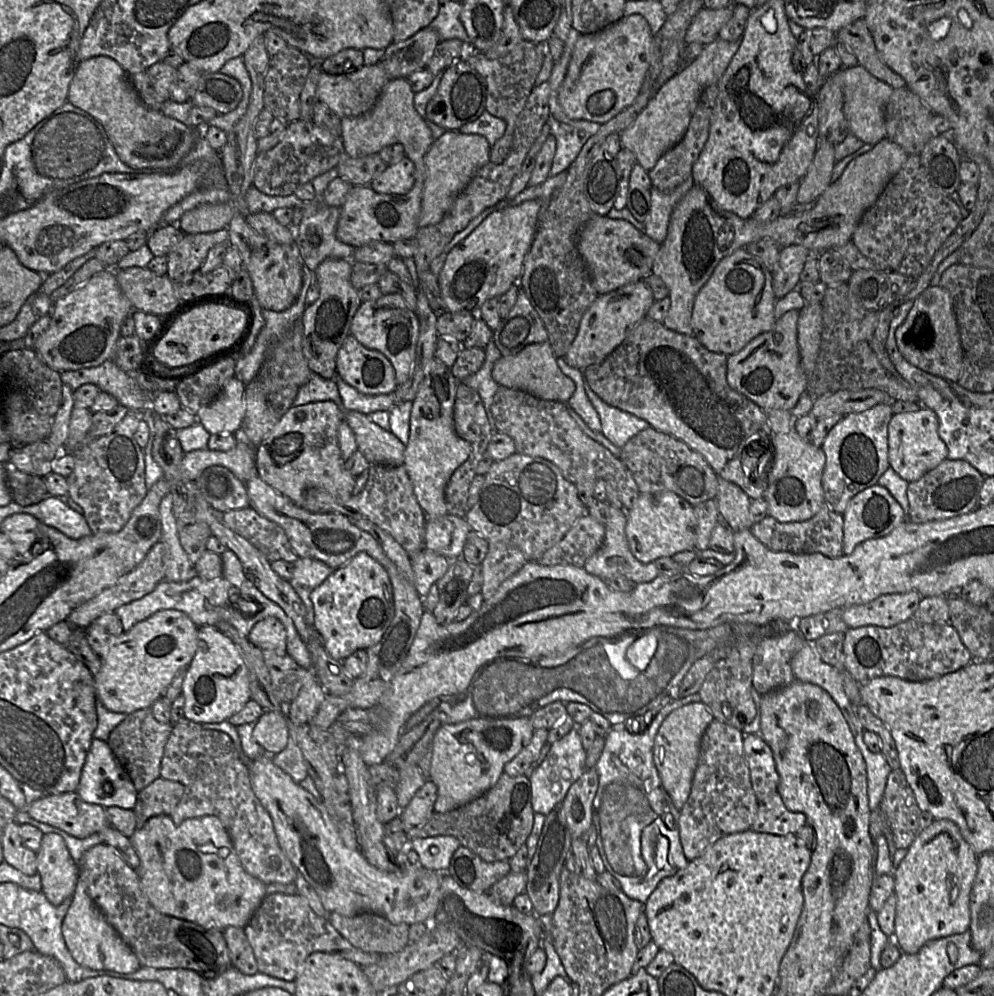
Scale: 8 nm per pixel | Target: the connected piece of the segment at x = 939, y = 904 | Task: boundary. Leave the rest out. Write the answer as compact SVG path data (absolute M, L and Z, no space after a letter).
M935 819L907 848L907 854L894 871L897 897L894 942L902 953L915 954L928 941L970 929L970 896L978 871L978 856L962 836L959 827L948 819Z

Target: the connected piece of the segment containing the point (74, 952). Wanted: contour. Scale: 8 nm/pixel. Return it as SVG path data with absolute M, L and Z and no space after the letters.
M82 871L79 873L71 904L61 926L65 944L73 959L92 970L112 970L121 974L135 972L141 967L136 955L91 900L86 887L86 872Z

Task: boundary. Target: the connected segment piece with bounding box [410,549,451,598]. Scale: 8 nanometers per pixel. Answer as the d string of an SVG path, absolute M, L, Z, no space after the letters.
M422 550L410 557L414 573L414 586L418 594L425 598L430 587L448 570L451 560L429 550Z

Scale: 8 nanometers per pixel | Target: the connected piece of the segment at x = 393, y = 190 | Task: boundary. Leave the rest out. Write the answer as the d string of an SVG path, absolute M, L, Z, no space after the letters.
M404 156L398 162L388 165L369 183L369 187L381 194L402 195L410 191L414 182L414 163Z

